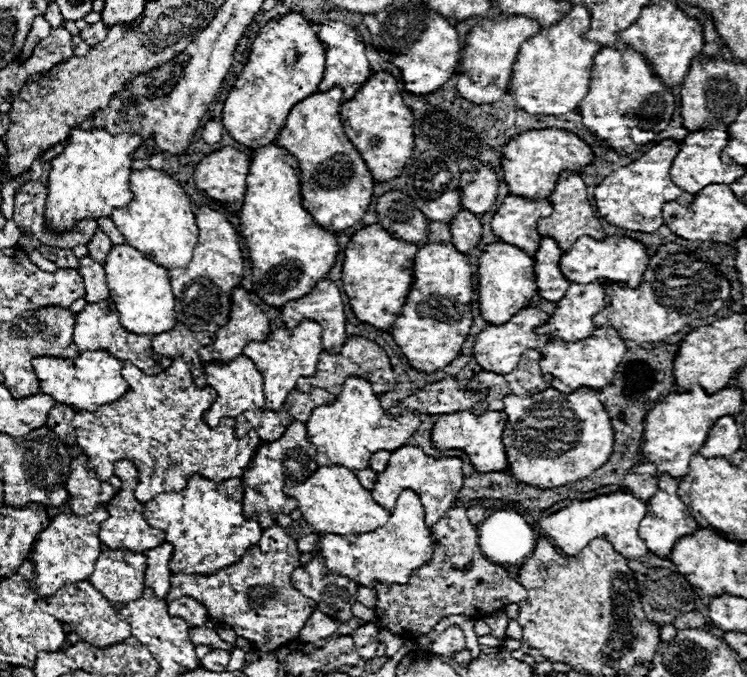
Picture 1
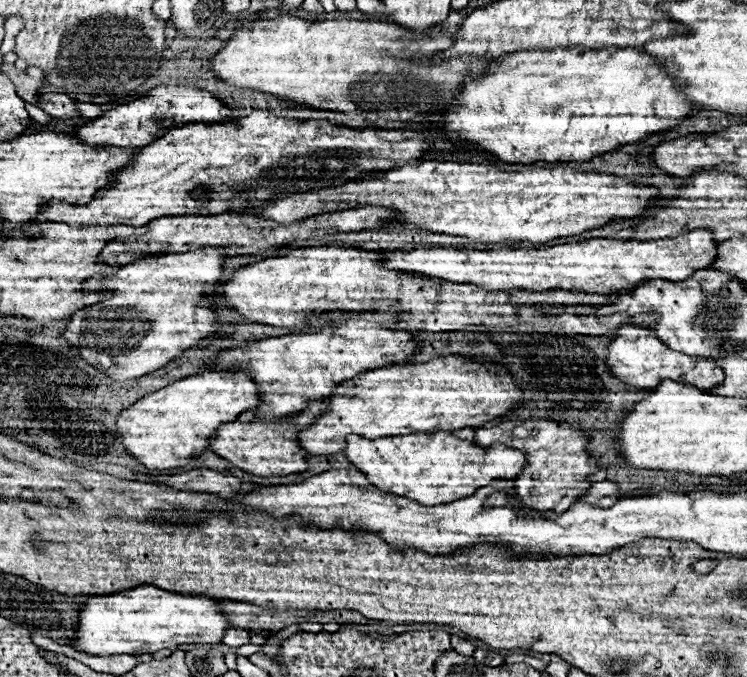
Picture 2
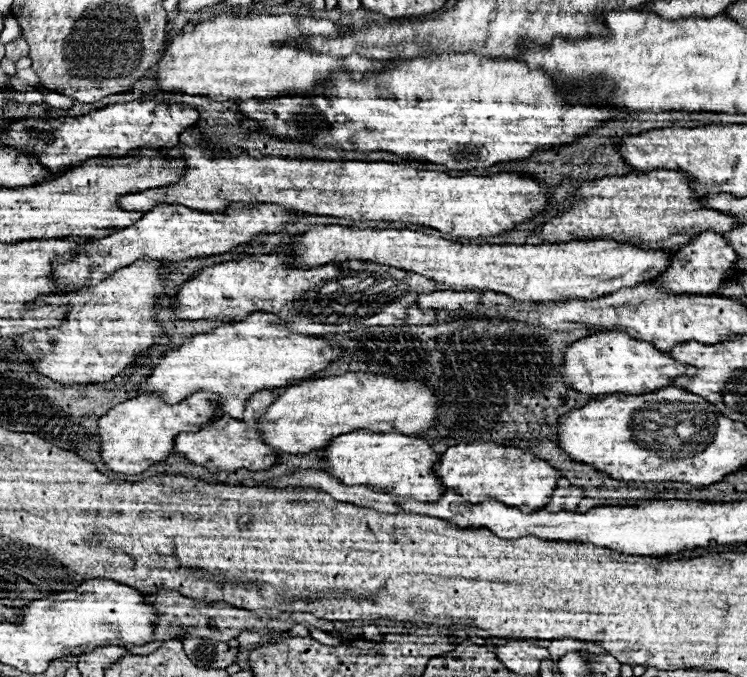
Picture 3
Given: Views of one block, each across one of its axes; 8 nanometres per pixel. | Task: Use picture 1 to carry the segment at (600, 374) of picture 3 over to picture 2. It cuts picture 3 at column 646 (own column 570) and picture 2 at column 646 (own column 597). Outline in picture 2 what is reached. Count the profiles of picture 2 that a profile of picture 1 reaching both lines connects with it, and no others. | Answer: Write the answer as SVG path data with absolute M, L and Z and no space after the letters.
M626 324L618 328L614 340L608 346L606 368L610 368L610 374L618 376L618 380L622 380L626 386L634 386L642 390L656 388L666 378L674 382L692 384L698 388L714 388L724 380L724 372L714 364L714 360L686 356L682 352L670 350L648 328L636 324Z

